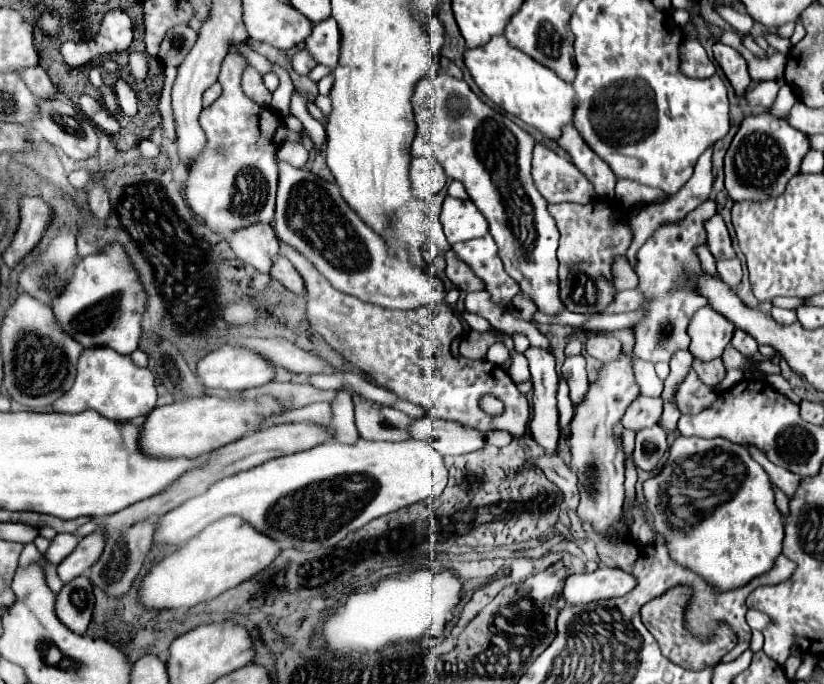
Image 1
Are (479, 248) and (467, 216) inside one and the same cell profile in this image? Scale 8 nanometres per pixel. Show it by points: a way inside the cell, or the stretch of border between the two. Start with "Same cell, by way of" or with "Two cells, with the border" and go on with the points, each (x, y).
Two cells, with the border (452, 246), (460, 242), (467, 242), (473, 239), (478, 239), (489, 234)

